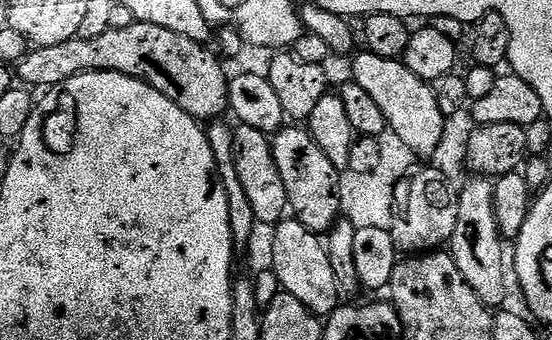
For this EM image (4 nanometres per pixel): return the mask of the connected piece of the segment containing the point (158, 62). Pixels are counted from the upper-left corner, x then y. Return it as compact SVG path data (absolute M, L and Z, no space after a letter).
M135 22L123 28L111 26L104 34L100 34L91 40L75 38L59 44L44 44L34 46L16 64L16 76L23 85L46 84L53 86L62 84L68 78L72 78L81 72L105 70L108 72L120 72L125 76L134 76L138 80L144 80L156 90L160 90L176 106L180 106L187 114L193 116L199 122L213 122L223 115L230 107L230 80L222 69L223 61L217 55L206 49L207 45L200 40L193 40L176 30L170 30L159 24Z

